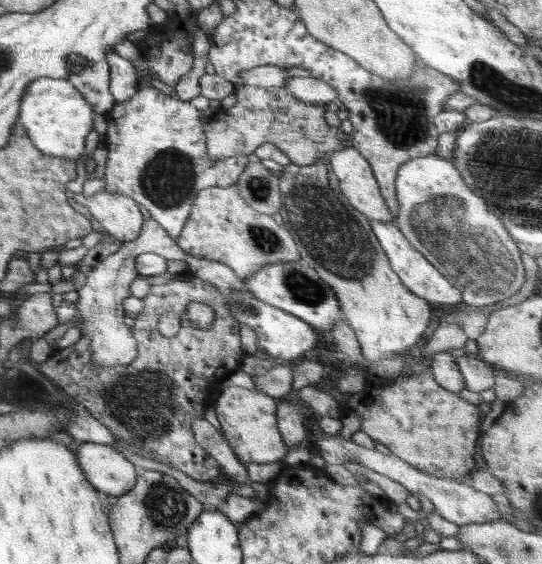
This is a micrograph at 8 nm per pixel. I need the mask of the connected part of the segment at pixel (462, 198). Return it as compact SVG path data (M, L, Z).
M433 153L403 163L398 169L395 191L398 214L394 224L440 274L461 290L467 306L494 305L520 290L526 270L522 268L520 249L502 222L486 210L482 198L466 186L453 162Z

